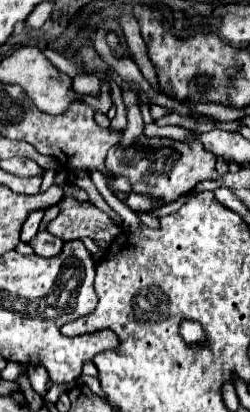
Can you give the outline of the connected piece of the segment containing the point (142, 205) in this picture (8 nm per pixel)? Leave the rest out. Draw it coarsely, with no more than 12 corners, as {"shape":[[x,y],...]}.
{"shape":[[128,193],[123,203],[133,211],[164,206],[151,196]]}

